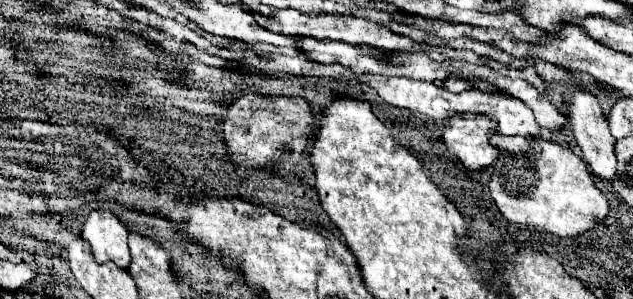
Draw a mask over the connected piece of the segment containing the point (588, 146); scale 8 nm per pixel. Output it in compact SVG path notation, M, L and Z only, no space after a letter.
M588 92L574 94L574 98L570 100L570 126L576 136L578 146L582 148L582 158L588 164L588 168L600 178L614 180L616 178L616 154L614 154L616 138L610 134L608 120L602 114L602 108L600 108L596 96L592 96Z

